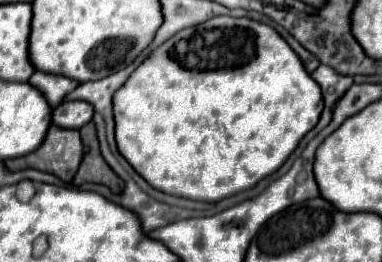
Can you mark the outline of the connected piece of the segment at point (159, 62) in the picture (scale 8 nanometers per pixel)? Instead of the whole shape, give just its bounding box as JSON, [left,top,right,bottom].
[112,17,324,201]

